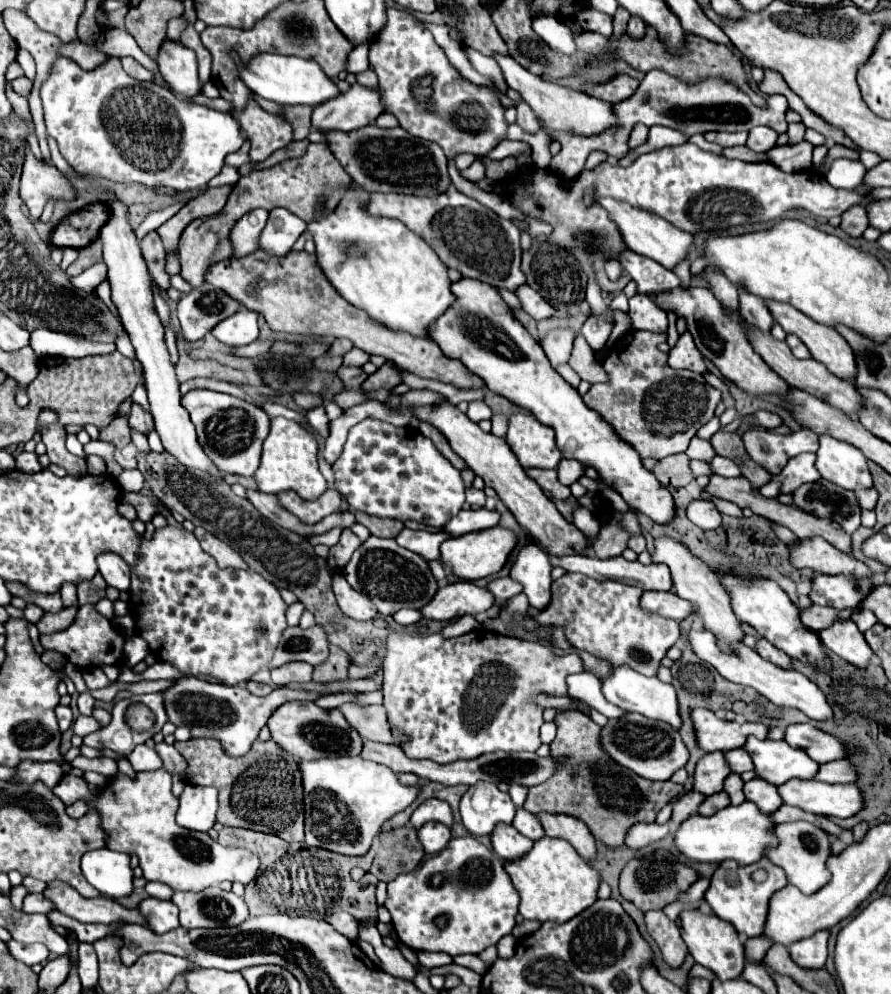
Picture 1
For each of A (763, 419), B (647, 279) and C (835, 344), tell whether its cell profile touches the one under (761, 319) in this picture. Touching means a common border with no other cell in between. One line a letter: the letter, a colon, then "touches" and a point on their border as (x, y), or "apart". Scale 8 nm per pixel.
A: apart
B: apart
C: touches (769, 311)

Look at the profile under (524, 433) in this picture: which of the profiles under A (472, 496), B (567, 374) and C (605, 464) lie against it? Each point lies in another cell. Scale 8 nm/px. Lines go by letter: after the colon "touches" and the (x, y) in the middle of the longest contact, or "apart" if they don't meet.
A: apart
B: apart
C: touches (549, 426)

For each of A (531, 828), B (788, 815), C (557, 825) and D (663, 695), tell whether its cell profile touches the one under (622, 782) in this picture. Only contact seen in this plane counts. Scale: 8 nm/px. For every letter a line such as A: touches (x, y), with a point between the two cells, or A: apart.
A: touches (528, 811)
B: apart
C: touches (575, 818)
D: apart

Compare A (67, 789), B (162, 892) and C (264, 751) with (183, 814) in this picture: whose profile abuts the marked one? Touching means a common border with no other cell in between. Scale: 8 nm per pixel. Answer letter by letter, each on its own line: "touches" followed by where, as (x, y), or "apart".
A: touches (182, 826)
B: apart
C: touches (211, 786)

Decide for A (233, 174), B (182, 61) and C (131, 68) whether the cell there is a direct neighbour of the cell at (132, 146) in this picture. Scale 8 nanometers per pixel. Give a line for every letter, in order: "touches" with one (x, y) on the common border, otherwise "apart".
A: touches (215, 175)
B: touches (173, 93)
C: touches (132, 76)

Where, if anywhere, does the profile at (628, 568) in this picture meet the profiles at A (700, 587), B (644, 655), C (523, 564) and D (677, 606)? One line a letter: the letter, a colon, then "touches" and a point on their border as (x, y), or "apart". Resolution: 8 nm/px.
A: touches (669, 572)
B: touches (606, 580)
C: touches (549, 562)
D: touches (658, 590)

